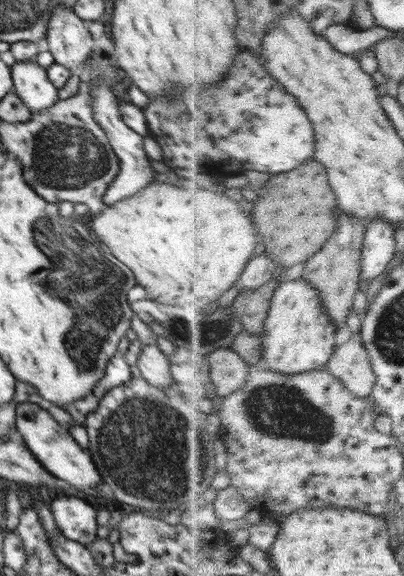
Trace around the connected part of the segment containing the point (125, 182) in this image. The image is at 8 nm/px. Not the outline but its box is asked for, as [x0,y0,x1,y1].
[90,81,157,205]

